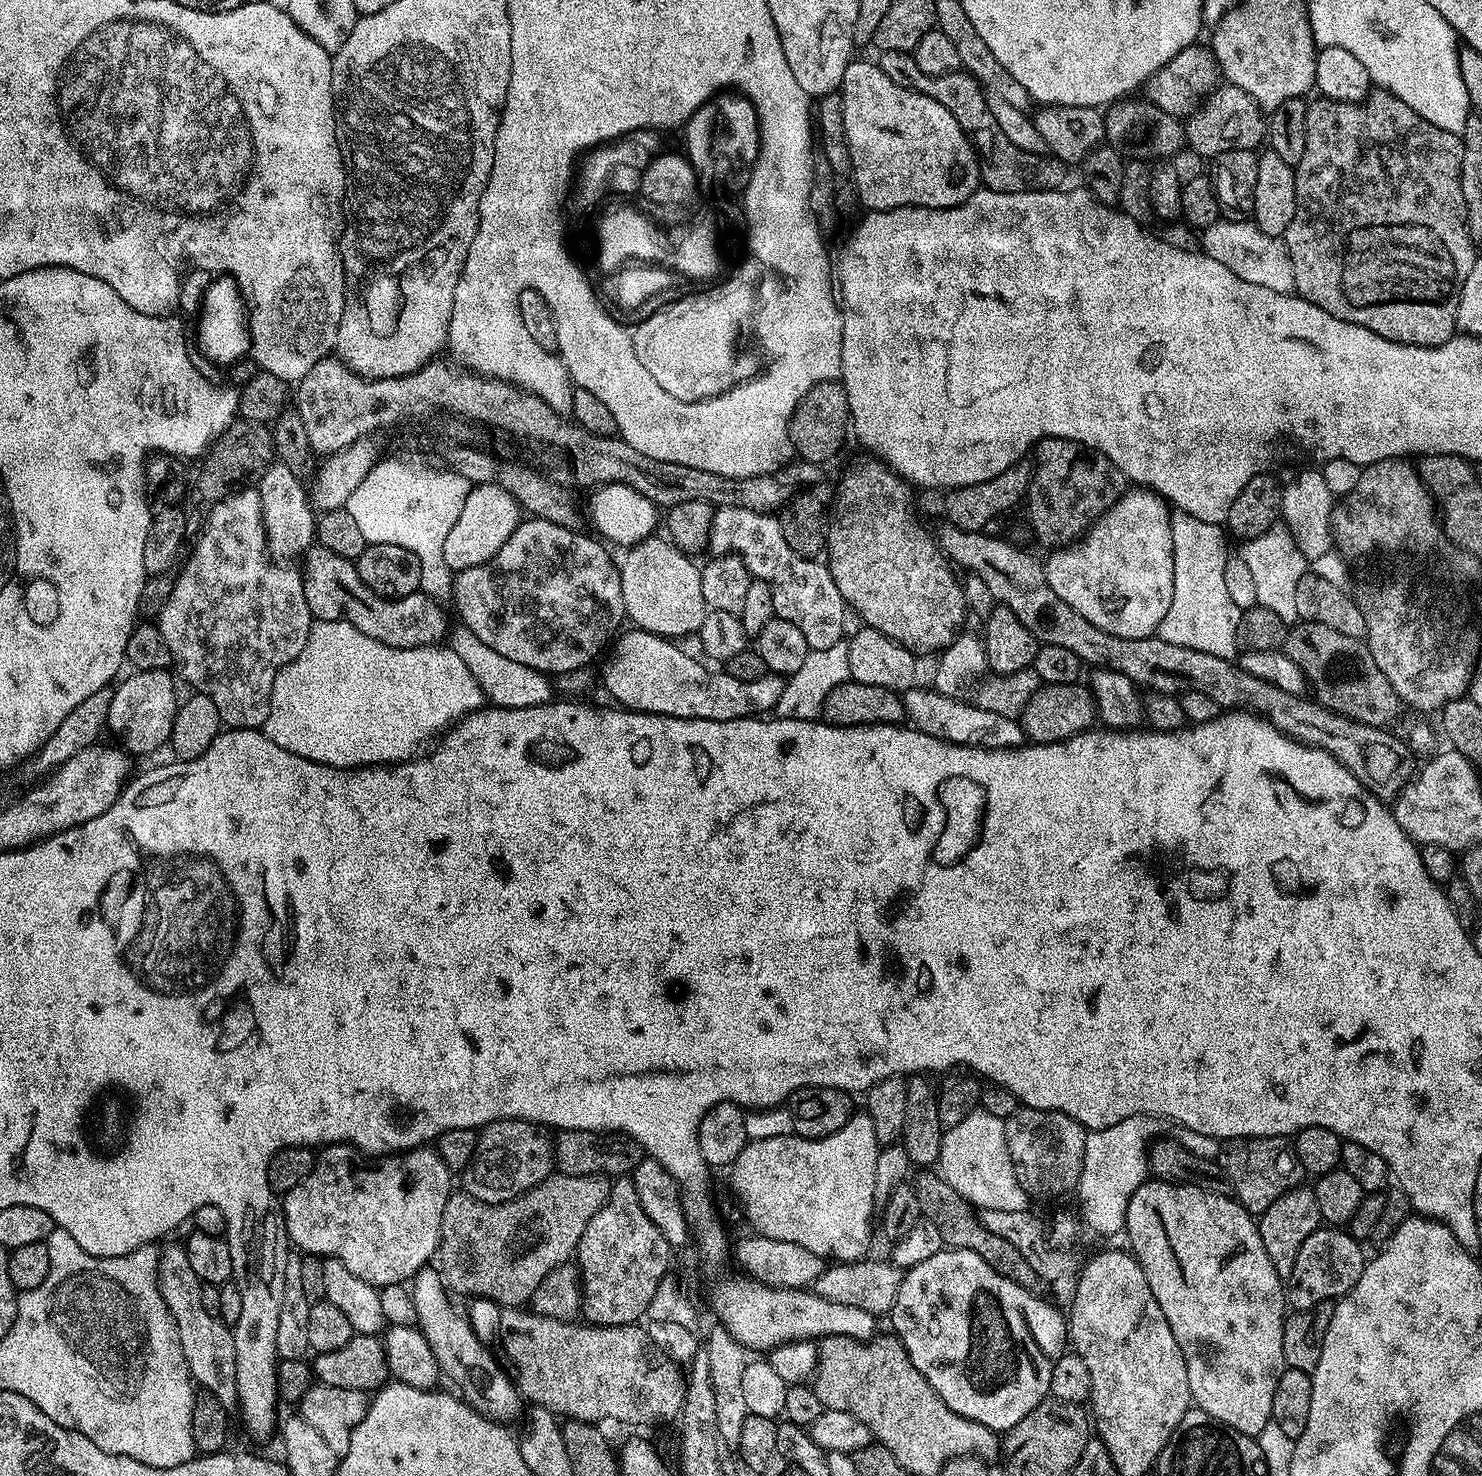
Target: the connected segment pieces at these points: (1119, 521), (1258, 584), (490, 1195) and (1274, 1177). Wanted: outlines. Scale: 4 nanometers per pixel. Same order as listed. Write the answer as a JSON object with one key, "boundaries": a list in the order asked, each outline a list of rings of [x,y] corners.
{"boundaries":[[[[1136,486],[1125,491],[1114,507],[1105,516],[1100,517],[1081,539],[1074,544],[1069,544],[1066,548],[1055,549],[1049,556],[1052,557],[1047,557],[1044,569],[1046,578],[1050,582],[1050,590],[1054,590],[1054,594],[1058,594],[1058,598],[1062,598],[1062,602],[1066,602],[1071,608],[1078,610],[1078,614],[1082,614],[1091,624],[1102,630],[1117,632],[1122,638],[1146,638],[1159,629],[1162,618],[1166,618],[1166,610],[1170,610],[1170,602],[1174,598],[1174,538],[1170,534],[1170,505],[1163,496],[1158,495],[1151,488]]],[[[1277,522],[1266,530],[1266,534],[1258,534],[1258,538],[1243,541],[1244,568],[1252,579],[1252,588],[1256,591],[1255,603],[1259,607],[1278,614],[1286,626],[1291,626],[1300,620],[1296,605],[1298,582],[1302,582],[1305,572],[1309,571],[1310,562],[1291,537],[1291,532],[1283,522]]],[[[496,1120],[484,1125],[478,1135],[474,1158],[462,1173],[463,1191],[487,1204],[501,1204],[529,1192],[535,1184],[553,1175],[556,1163],[553,1137],[543,1127],[527,1120]]],[[[1248,1136],[1245,1140],[1227,1141],[1218,1157],[1220,1169],[1230,1178],[1235,1199],[1246,1211],[1253,1214],[1265,1212],[1282,1194],[1305,1179],[1304,1168],[1298,1162],[1295,1147],[1279,1136]]]]}

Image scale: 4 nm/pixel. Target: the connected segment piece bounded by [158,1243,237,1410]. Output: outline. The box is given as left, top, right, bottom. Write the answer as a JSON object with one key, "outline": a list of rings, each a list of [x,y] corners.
{"outline":[[[179,1243],[170,1245],[168,1249],[165,1247],[161,1251],[158,1262],[158,1282],[162,1298],[176,1323],[182,1354],[186,1358],[186,1366],[190,1370],[193,1381],[201,1389],[214,1394],[226,1409],[235,1409],[237,1407],[236,1351],[232,1328],[219,1316],[211,1316],[206,1306],[202,1306],[200,1279],[198,1274],[194,1274],[194,1269],[190,1267],[190,1258],[186,1258],[186,1250]]]}

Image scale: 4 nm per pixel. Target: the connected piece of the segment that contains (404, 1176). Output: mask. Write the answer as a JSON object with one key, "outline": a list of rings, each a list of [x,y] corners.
{"outline":[[[330,1144],[317,1155],[314,1170],[310,1170],[310,1174],[306,1178],[302,1178],[302,1182],[298,1182],[298,1186],[294,1186],[294,1190],[283,1193],[284,1221],[282,1221],[282,1227],[288,1233],[289,1241],[301,1253],[340,1260],[342,1266],[346,1266],[346,1270],[350,1270],[350,1274],[358,1274],[358,1278],[362,1278],[362,1282],[370,1282],[379,1289],[384,1289],[391,1284],[404,1284],[411,1281],[417,1272],[429,1267],[431,1260],[428,1259],[431,1256],[433,1259],[437,1255],[442,1234],[442,1214],[446,1210],[446,1202],[452,1197],[454,1191],[452,1180],[454,1180],[453,1172],[448,1169],[446,1162],[442,1162],[442,1158],[432,1146],[409,1148],[407,1152],[385,1154],[373,1158],[369,1153],[362,1152],[350,1144]]]}

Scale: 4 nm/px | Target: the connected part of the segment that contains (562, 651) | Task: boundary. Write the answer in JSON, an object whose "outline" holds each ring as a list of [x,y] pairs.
{"outline":[[[524,518],[520,524],[510,534],[510,538],[505,542],[500,550],[489,561],[482,565],[472,566],[470,569],[463,569],[455,573],[452,581],[451,603],[456,603],[456,610],[460,614],[460,624],[477,635],[482,642],[490,646],[491,649],[498,651],[505,658],[510,658],[513,662],[521,663],[522,666],[530,667],[534,671],[545,674],[567,674],[579,672],[587,669],[588,663],[599,654],[600,651],[609,647],[610,641],[621,631],[620,623],[625,623],[624,603],[622,602],[622,578],[617,561],[612,561],[612,556],[607,552],[609,549],[595,535],[587,536],[584,532],[573,531],[554,522],[539,518]]]}

